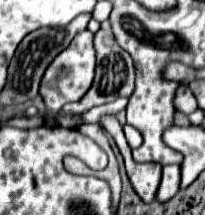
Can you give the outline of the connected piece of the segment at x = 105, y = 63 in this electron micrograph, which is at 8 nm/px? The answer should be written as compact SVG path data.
M103 22L101 28L99 28L99 32L95 34L95 50L97 50L97 70L95 70L93 86L89 88L89 92L81 100L63 106L63 110L67 114L83 114L83 112L87 112L89 108L93 108L97 104L113 102L119 96L129 98L133 94L133 82L135 82L136 76L131 56L113 40L113 32L111 32L109 22Z

